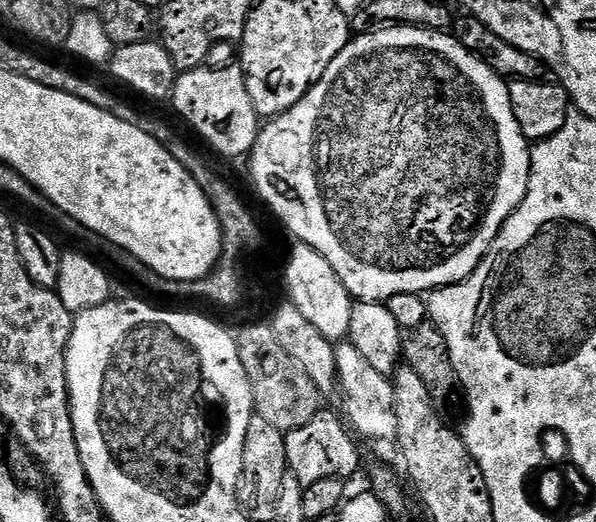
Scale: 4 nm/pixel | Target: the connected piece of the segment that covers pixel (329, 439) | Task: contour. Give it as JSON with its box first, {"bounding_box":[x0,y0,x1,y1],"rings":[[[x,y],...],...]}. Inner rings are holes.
{"bounding_box":[283,408,360,488],"rings":[[[328,408],[321,409],[320,413],[315,414],[309,422],[283,435],[287,469],[298,478],[304,488],[327,478],[348,480],[360,466],[360,454],[356,451],[357,439],[350,430],[349,434],[347,428],[340,423],[338,415],[331,414]]]}

